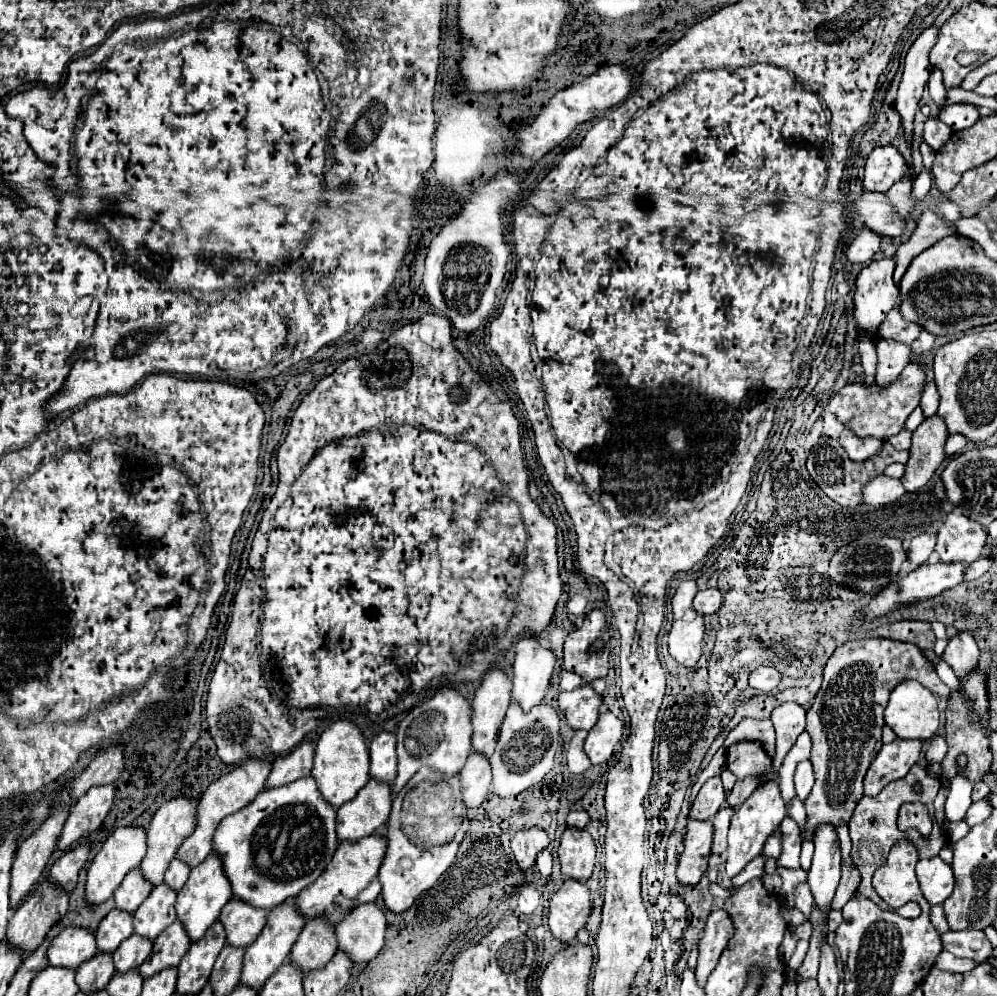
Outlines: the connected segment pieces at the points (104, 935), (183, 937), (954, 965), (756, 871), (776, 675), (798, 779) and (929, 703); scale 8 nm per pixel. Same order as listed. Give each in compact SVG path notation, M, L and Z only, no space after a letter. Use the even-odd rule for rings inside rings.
M113 909L101 921L95 933L97 949L113 953L121 945L121 941L125 941L131 933L133 933L133 915L121 909Z
M181 921L171 923L157 939L155 939L155 947L151 957L139 967L141 975L153 977L153 973L159 973L165 967L171 965L179 965L181 957L187 953L187 949L191 947L191 939L185 931L185 927L181 925Z
M941 951L941 955L935 961L935 967L941 971L953 971L953 973L961 973L961 971L971 971L973 967L977 967L979 963L973 959L959 959L955 955L951 955L949 951Z
M763 855L755 857L751 863L745 865L745 869L743 869L737 877L733 877L733 885L735 885L735 887L741 887L741 885L745 885L745 883L751 881L751 879L761 877L761 875L763 875L763 865L765 865L765 857L763 857Z
M757 667L749 677L749 685L761 693L771 693L779 685L781 677L783 675L775 667Z
M801 761L797 765L797 771L795 771L795 791L799 795L799 799L803 801L809 791L813 787L813 769L811 769L811 761Z
M919 681L899 683L885 707L885 723L899 739L931 739L939 727L935 695Z

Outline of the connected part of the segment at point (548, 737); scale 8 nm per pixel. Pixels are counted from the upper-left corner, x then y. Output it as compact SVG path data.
M511 701L499 731L495 753L491 755L493 793L499 797L515 797L521 791L541 783L553 769L555 751L559 747L559 729L561 717L551 705L539 703L531 711L523 711L517 701Z

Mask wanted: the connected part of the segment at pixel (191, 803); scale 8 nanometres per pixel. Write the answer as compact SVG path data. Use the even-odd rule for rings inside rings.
M191 797L171 799L157 809L157 813L153 815L153 821L147 829L147 855L141 863L141 871L143 871L145 879L149 879L153 885L163 883L163 875L165 875L171 859L175 857L181 843L193 833L195 823L197 823L197 801Z

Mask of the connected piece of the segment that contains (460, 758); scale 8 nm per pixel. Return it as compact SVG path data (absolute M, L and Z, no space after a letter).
M443 687L433 693L431 699L415 705L397 729L397 755L399 755L399 773L393 783L393 795L399 793L407 781L417 773L421 765L431 765L443 775L451 777L459 773L465 765L465 759L471 753L471 717L473 705L471 699L463 697L453 687Z

